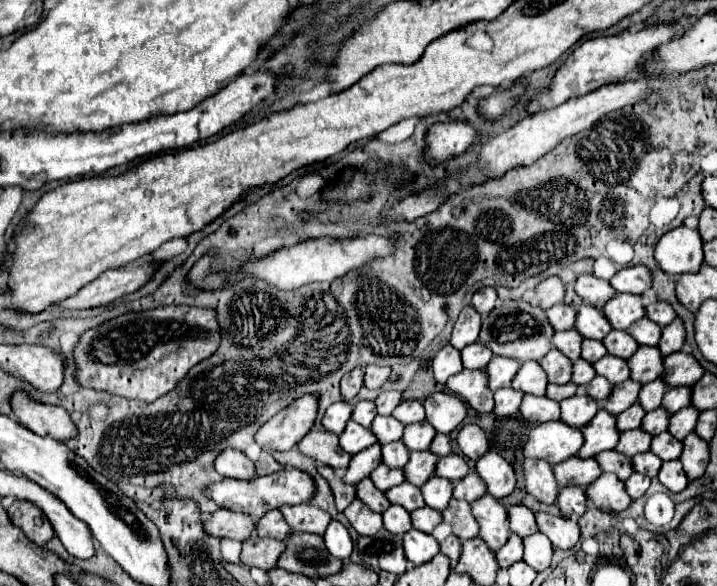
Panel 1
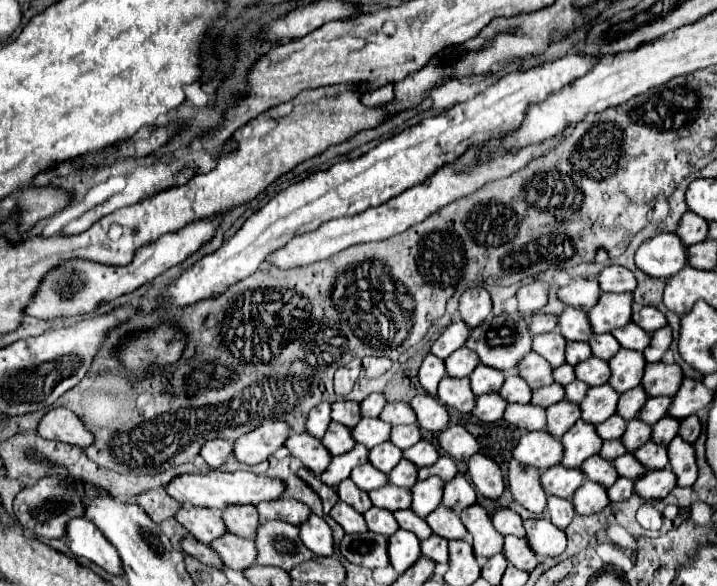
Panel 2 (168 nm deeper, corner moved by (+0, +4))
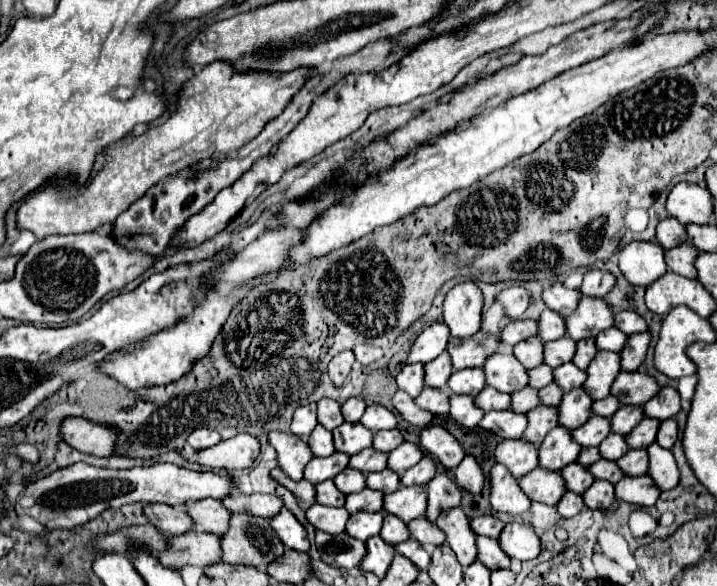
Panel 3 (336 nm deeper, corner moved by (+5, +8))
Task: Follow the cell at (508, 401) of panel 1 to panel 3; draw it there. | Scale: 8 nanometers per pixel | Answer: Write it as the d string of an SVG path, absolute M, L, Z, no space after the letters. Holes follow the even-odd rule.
M452 396L450 416L466 428L476 428L484 418L484 410L476 406L474 396Z

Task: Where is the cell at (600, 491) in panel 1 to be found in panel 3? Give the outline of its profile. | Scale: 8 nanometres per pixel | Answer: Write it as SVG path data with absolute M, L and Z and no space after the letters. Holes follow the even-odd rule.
M566 492L566 494L560 498L560 502L558 502L556 508L558 508L558 512L560 512L562 518L572 518L572 516L576 516L578 512L582 512L582 508L584 508L584 498L582 498L582 494Z

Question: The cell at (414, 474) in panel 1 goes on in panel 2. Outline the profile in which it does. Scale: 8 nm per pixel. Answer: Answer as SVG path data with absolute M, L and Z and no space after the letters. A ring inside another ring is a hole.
M401 460L389 474L387 474L387 482L393 486L401 486L401 488L411 488L417 482L417 468L409 462L409 460Z

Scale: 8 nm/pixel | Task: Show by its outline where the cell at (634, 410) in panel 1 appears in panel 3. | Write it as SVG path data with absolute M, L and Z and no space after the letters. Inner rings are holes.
M592 414L588 418L588 424L580 426L572 432L572 436L576 436L576 442L582 444L584 448L598 446L608 434L610 434L610 420L604 416L596 416L596 414Z

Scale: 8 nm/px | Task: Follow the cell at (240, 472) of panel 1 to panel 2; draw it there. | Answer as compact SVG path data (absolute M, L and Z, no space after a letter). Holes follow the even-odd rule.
M215 438L215 440L209 440L201 446L199 454L203 456L203 460L211 466L211 468L219 468L233 452L233 444L221 440L221 438Z

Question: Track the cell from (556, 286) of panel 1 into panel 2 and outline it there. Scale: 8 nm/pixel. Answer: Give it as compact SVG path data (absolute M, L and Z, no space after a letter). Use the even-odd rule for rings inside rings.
M541 282L525 284L517 290L519 296L519 312L521 314L533 314L539 312L547 304L547 288Z

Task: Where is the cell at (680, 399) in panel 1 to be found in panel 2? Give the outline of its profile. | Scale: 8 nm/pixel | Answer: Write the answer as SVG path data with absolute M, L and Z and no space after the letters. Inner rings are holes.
M659 396L659 398L649 398L645 402L645 406L641 408L641 412L637 414L639 420L645 420L645 424L653 426L657 420L661 420L669 408L671 398L669 396Z

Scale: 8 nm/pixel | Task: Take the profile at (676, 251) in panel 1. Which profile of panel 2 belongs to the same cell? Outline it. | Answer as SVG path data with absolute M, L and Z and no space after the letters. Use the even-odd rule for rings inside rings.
M659 234L639 246L635 264L647 276L667 280L687 264L687 250L675 234Z

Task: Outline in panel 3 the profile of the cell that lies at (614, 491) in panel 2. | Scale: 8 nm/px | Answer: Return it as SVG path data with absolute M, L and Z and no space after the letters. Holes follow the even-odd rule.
M596 480L592 488L584 492L584 504L588 508L608 508L616 500L614 484L608 480Z

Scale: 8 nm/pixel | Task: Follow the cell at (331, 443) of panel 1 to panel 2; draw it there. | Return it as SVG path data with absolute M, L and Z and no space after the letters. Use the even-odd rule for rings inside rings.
M291 434L285 440L285 448L291 452L291 456L299 458L303 462L303 466L309 468L309 472L313 472L317 476L331 462L331 454L323 448L321 440L309 436L309 434Z

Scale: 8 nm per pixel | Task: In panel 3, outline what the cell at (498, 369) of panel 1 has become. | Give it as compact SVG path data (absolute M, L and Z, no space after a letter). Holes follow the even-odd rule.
M464 368L450 376L448 388L452 394L470 394L478 396L480 390L486 386L486 376L482 368Z

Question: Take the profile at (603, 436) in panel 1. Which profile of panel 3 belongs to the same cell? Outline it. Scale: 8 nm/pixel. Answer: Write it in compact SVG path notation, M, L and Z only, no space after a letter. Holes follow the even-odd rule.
M556 426L538 448L540 466L546 470L562 470L564 466L578 460L582 446L572 438L572 430Z

